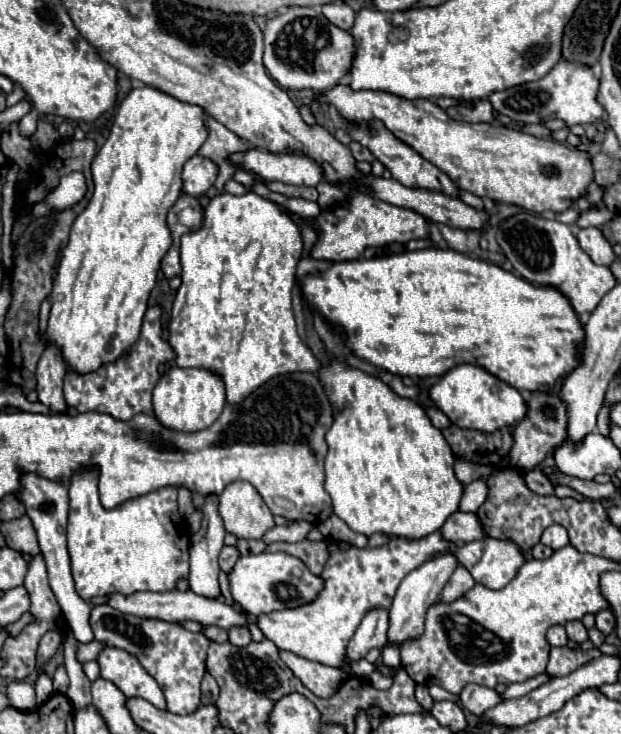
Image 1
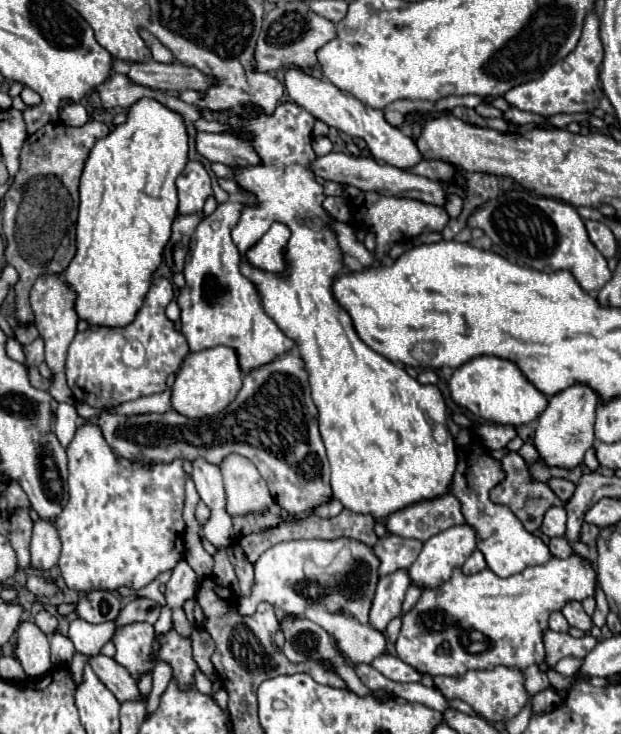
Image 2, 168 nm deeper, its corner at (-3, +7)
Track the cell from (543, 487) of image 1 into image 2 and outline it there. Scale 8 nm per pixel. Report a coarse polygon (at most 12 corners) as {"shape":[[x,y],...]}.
{"shape":[[549,478],[547,486],[565,502],[573,496],[575,484]]}

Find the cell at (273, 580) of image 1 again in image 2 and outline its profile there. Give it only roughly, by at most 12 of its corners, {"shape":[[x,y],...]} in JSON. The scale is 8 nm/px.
{"shape":[[349,538],[281,542],[249,598],[313,620],[353,664],[387,646],[367,618],[379,560]]}

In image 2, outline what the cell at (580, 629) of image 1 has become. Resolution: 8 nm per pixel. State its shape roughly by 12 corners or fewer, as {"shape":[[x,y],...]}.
{"shape":[[569,602],[561,610],[569,626],[589,632],[593,622],[581,602]]}

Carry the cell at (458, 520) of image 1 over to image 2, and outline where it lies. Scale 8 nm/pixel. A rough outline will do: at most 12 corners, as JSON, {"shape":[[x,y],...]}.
{"shape":[[453,494],[411,504],[385,522],[389,534],[425,542],[461,524]]}

